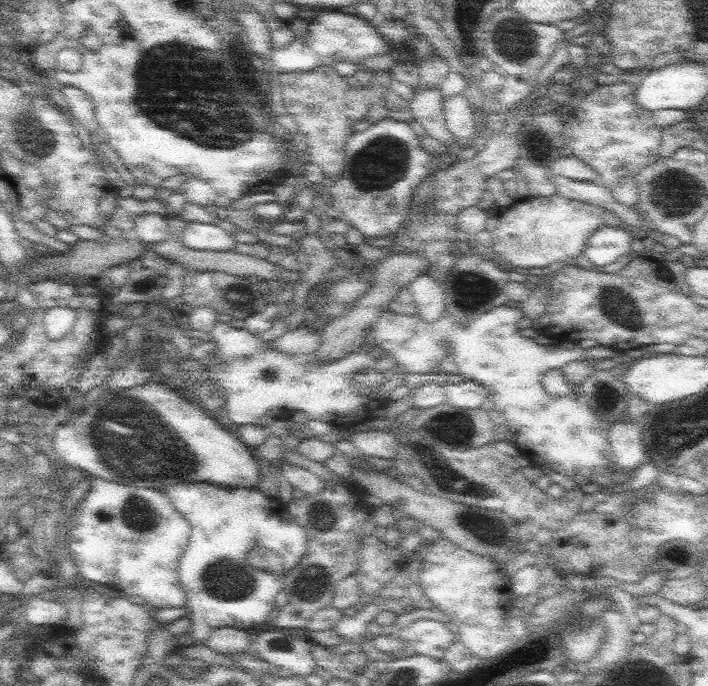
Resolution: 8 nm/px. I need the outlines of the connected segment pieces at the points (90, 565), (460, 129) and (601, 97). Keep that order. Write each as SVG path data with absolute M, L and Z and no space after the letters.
M94 478L88 496L76 506L75 525L68 539L70 552L77 564L79 578L89 584L116 585L124 596L142 597L155 609L180 608L187 605L178 567L191 537L189 521L172 505L166 493L152 488L134 488L110 480Z
M464 94L444 101L443 110L448 130L456 140L470 140L477 134L477 126L474 122L474 106L466 99Z
M621 80L612 85L598 85L588 96L582 98L582 102L574 110L574 118L564 122L563 130L565 146L572 150L574 156L584 160L584 163L596 170L618 204L629 207L638 204L638 173L660 159L659 148L664 132L664 128L660 128L652 119L652 113L643 110L635 102L635 91L635 86Z

